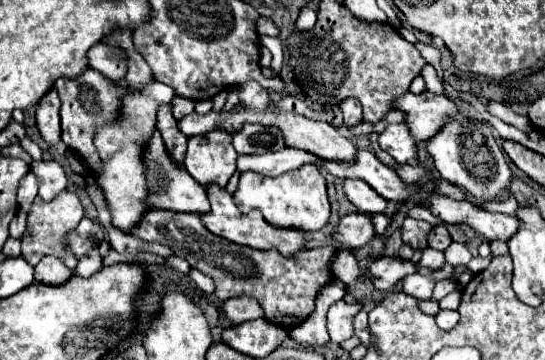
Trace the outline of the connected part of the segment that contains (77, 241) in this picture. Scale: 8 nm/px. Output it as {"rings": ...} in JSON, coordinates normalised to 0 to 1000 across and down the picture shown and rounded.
{"rings":[[[152,606],[145,628],[123,656],[123,683],[138,700],[141,717],[149,717],[163,694],[178,689],[189,661],[193,661],[193,633],[163,606]]]}

